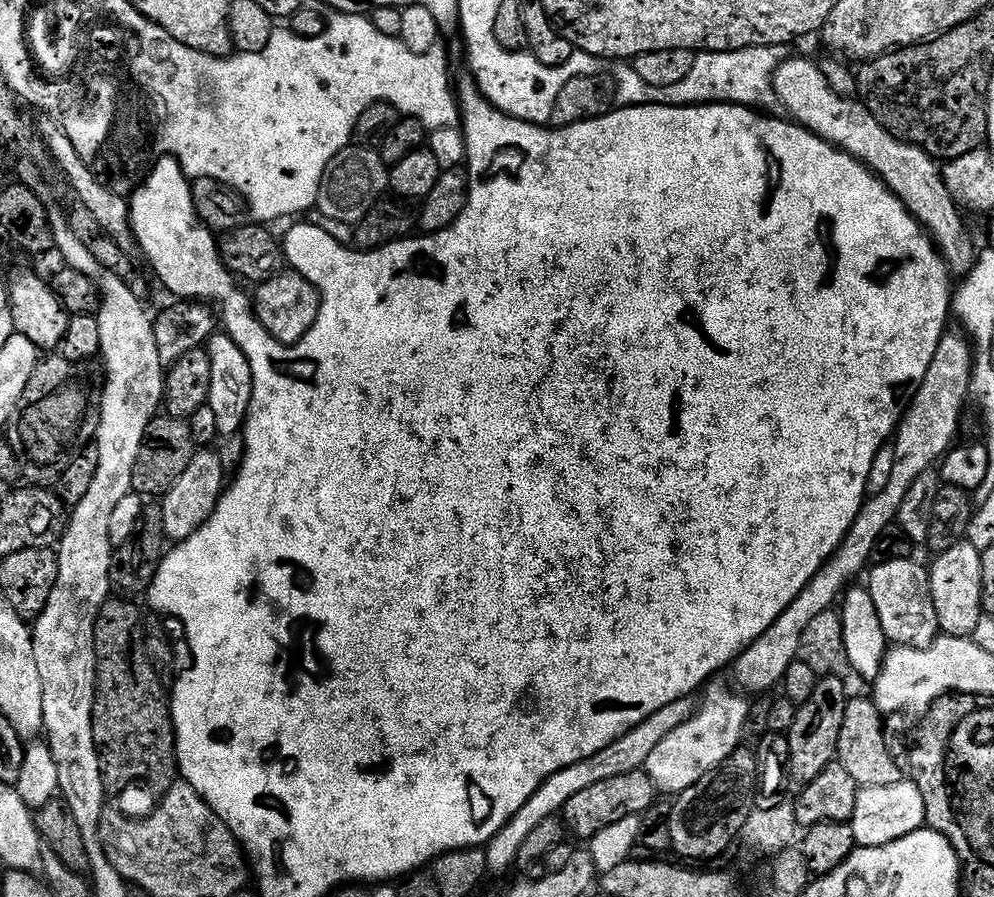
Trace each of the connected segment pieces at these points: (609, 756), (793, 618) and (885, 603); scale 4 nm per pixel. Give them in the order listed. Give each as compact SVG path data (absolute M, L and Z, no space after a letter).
M691 699L676 700L670 706L662 706L662 710L655 712L650 718L646 718L646 722L642 722L634 730L630 730L622 738L618 738L610 746L606 746L606 750L602 750L596 755L575 763L574 766L566 767L552 775L543 783L529 802L522 806L522 810L511 819L511 822L504 827L493 840L489 840L486 845L488 853L488 867L493 873L504 872L511 866L512 860L519 859L522 843L526 842L527 835L534 830L535 827L552 815L557 815L564 807L565 802L578 794L586 787L592 786L596 782L602 782L605 778L614 778L620 774L639 771L646 758L650 758L651 752L658 746L658 742L662 742L662 738L666 738L666 734L670 734L670 730L678 730L678 726L682 726L689 718L692 717L694 704Z
M945 331L938 342L938 350L934 350L934 362L930 362L926 378L922 378L911 404L904 409L904 417L901 418L894 437L894 471L886 490L865 499L858 518L854 518L854 526L850 526L847 538L840 543L840 549L820 567L816 577L805 586L802 594L798 594L798 598L794 598L794 602L790 602L788 609L772 623L770 630L766 630L762 638L758 638L741 656L736 657L736 680L745 693L768 694L773 691L771 688L775 684L777 687L783 681L786 670L790 670L790 666L798 658L798 646L802 642L806 626L810 626L810 621L818 618L818 614L829 611L835 605L832 603L843 594L844 587L860 571L863 573L869 567L874 546L878 546L878 538L882 538L885 530L896 524L896 515L898 510L902 510L902 501L910 486L914 486L916 479L929 472L953 447L952 439L960 428L964 403L970 400L972 392L974 348L963 331L952 331Z
M916 558L876 564L867 573L867 599L874 602L878 618L882 618L882 630L893 645L901 648L929 648L937 636L941 635L938 614L934 610L934 598L930 594L928 574L929 569L925 565L923 568Z

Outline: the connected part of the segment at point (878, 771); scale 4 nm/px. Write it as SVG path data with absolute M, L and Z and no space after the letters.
M853 695L846 706L846 718L842 718L842 734L838 734L838 763L846 766L860 788L894 786L902 778L902 772L888 749L888 736L884 733L885 717L876 708L876 701L864 696Z

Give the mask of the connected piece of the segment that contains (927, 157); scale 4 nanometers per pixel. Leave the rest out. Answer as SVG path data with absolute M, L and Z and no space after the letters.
M785 59L778 66L772 85L780 99L780 108L788 111L785 113L795 123L808 128L828 144L849 152L884 181L886 187L906 205L910 215L931 233L955 275L957 272L960 278L967 277L977 267L978 247L972 241L972 232L964 221L965 213L947 189L941 165L930 154L890 134L890 130L886 130L886 126L882 126L882 122L878 122L875 114L859 99L834 94L815 59Z

